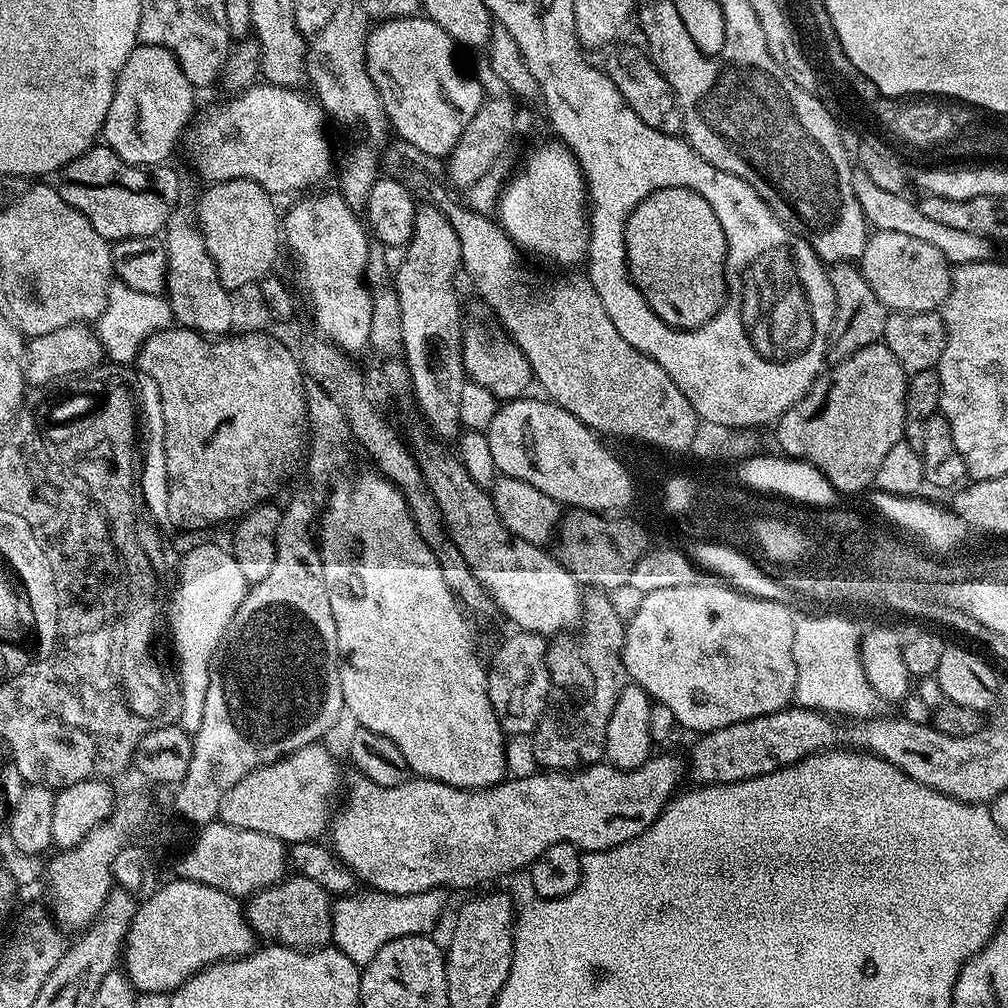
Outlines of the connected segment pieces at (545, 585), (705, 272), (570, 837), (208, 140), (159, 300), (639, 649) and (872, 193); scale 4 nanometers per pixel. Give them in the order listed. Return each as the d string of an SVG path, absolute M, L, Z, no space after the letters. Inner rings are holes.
M425 434L416 440L414 455L420 463L424 480L430 486L430 494L434 494L434 502L438 502L438 510L444 519L444 528L448 537L458 546L462 558L470 566L474 578L482 582L482 586L492 595L492 603L500 608L516 623L515 627L522 632L533 632L545 638L561 635L575 629L580 623L582 611L582 588L576 577L570 575L551 551L545 550L541 545L531 544L506 530L506 526L498 518L494 510L491 495L466 474L459 455L447 452L445 445L439 439Z
M664 187L649 192L624 224L628 272L647 304L672 328L688 331L704 325L720 312L727 300L724 264L728 247L725 231L714 208L696 191L686 187Z
M659 754L653 755L649 760L647 760L642 766L638 766L634 770L630 770L629 772L624 772L620 768L614 767L612 764L607 762L601 762L598 764L592 764L589 768L582 768L575 772L553 772L548 770L536 770L532 772L531 775L526 776L518 776L515 778L505 779L503 782L494 784L490 788L486 788L483 790L469 790L463 786L455 788L454 786L450 786L449 784L443 784L442 782L438 782L437 780L425 780L423 778L410 778L406 783L399 784L398 786L378 786L374 782L370 782L370 778L366 778L361 772L357 772L355 770L348 770L348 773L343 773L342 780L349 784L352 789L348 792L348 805L345 806L344 809L337 811L335 815L333 815L330 821L330 837L332 836L332 840L330 839L330 848L333 852L335 852L336 857L340 861L346 865L346 867L355 874L357 881L361 885L367 886L369 889L375 890L377 892L384 892L388 896L405 896L406 894L418 894L419 892L425 892L426 890L434 890L435 888L441 890L449 890L448 888L476 888L479 884L488 884L491 880L496 880L499 876L508 876L511 872L516 872L519 868L527 869L539 856L541 856L544 851L550 850L550 846L558 846L558 842L566 842L568 844L574 845L576 848L579 848L581 853L585 852L605 852L606 850L610 850L614 846L622 846L622 842L630 842L630 838L638 838L638 834L642 834L646 829L650 827L650 825L662 814L662 810L664 807L668 805L668 801L673 799L677 795L678 789L681 787L680 779L686 776L686 764L685 761L679 760L676 756L659 756Z
M257 82L252 85L252 87L247 88L245 92L237 92L235 94L229 95L227 98L228 100L224 100L221 102L220 105L217 106L217 108L208 108L205 110L204 113L197 115L195 119L191 121L190 127L187 129L186 132L186 144L188 140L188 156L190 159L192 159L192 164L194 167L197 168L198 171L201 172L202 175L205 176L205 181L208 182L219 182L222 180L249 180L250 182L258 182L258 186L262 186L263 188L266 189L267 192L271 192L273 194L279 194L279 192L296 192L299 193L301 190L299 188L304 188L307 186L307 184L312 184L315 182L315 180L324 180L327 178L328 175L331 174L333 175L334 172L334 158L332 162L332 144L330 141L328 141L328 136L326 133L324 133L324 122L326 123L326 115L324 112L324 109L320 107L320 105L317 103L315 99L311 95L308 96L303 96L303 91L294 89L294 88L279 88L278 86L274 86L273 84L269 84L267 82Z
M116 278L108 287L106 310L102 310L102 314L95 320L94 331L109 361L112 359L116 364L135 365L145 342L155 332L162 331L172 323L172 307L168 305L164 296L130 290L130 286L126 286L119 278Z
M697 582L686 586L670 586L666 590L646 592L642 598L642 607L638 609L638 614L634 614L634 618L626 621L624 629L623 657L629 681L642 686L642 690L646 690L646 694L651 696L655 703L670 706L677 725L681 729L689 728L690 731L696 732L695 734L722 730L722 726L734 726L734 722L746 722L750 718L769 716L778 710L789 707L796 694L796 679L798 678L798 670L794 662L794 622L796 616L794 612L791 612L792 608L780 602L764 601L762 598L748 596L731 586L717 583L703 584L703 582Z
M859 170L852 173L852 185L854 186L854 198L858 198L858 206L862 206L864 219L875 231L911 234L913 238L922 238L922 242L930 242L930 246L938 249L953 266L993 259L994 244L989 237L970 234L970 230L954 230L954 226L934 222L934 218L922 214L920 205L915 199L907 200L907 195L882 190L882 186L870 182L867 174Z

